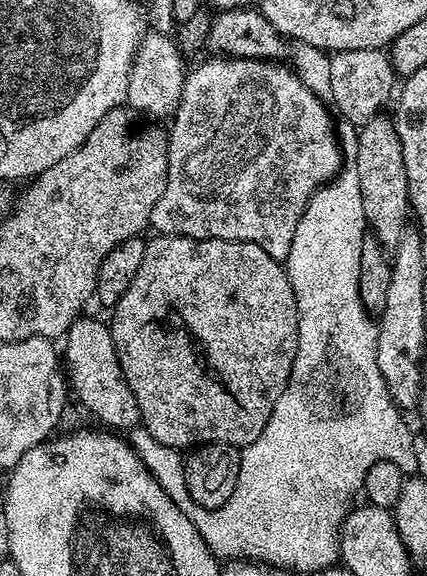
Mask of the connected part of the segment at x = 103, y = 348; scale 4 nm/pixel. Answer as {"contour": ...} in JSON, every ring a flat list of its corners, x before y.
{"contour":[[78,316,71,325,69,330,63,335,63,343,65,342,65,350,63,346,63,370,67,375,67,386,73,394,98,418,102,427,108,428,113,432,128,432,141,426,141,413,139,412,139,404,135,400,135,392,131,392,131,388,127,384,127,380,121,371,119,364,119,356,115,352,115,348,111,344,111,330,108,325,105,326,101,322,96,322,93,318,85,318,86,316]]}

